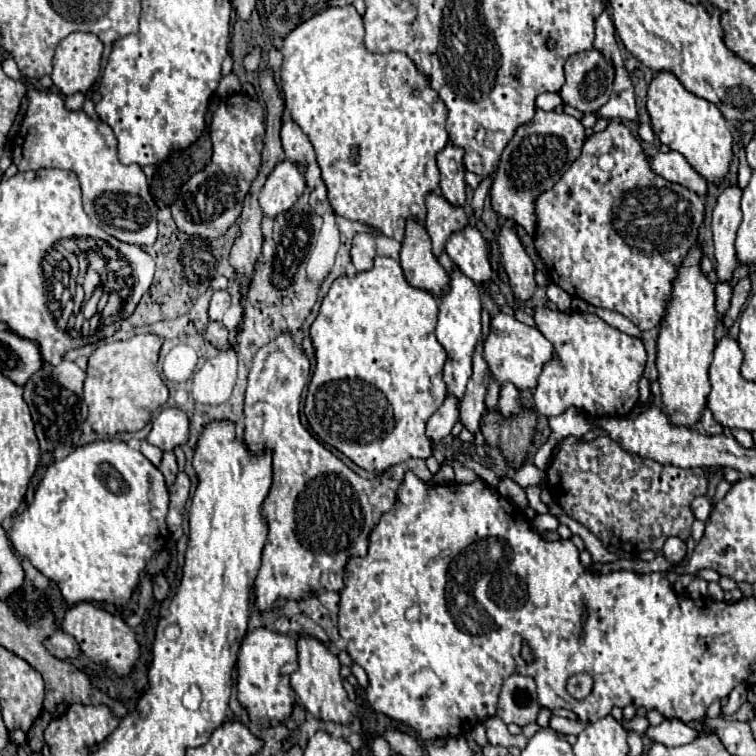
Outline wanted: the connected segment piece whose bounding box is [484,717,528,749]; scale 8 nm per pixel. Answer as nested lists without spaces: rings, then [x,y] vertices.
[[[490,717],[484,721],[484,729],[488,735],[488,741],[492,745],[502,745],[502,747],[510,747],[516,745],[518,749],[524,749],[528,745],[528,739],[524,735],[510,735],[506,729],[506,723],[500,717]]]

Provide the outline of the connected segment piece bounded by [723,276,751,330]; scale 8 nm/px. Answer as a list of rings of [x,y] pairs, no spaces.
[[[750,276],[740,280],[735,285],[730,308],[725,314],[725,318],[723,320],[726,330],[729,330],[734,322],[738,319],[742,309],[744,308],[744,303],[749,296],[750,290]]]

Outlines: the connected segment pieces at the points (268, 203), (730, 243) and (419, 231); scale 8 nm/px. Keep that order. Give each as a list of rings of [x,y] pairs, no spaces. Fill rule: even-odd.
[[[290,161],[278,163],[260,191],[260,209],[264,217],[276,219],[276,215],[288,211],[304,193],[304,189],[306,181],[302,169]]]
[[[736,185],[726,187],[720,193],[718,203],[714,207],[714,215],[712,215],[714,267],[716,267],[716,277],[724,283],[732,281],[734,269],[738,267],[734,239],[736,239],[736,231],[738,231],[738,225],[742,219],[740,195],[742,195],[742,191]]]
[[[408,221],[406,237],[400,251],[400,265],[406,281],[422,291],[440,297],[440,287],[448,283],[448,273],[432,255],[430,237],[420,223]]]

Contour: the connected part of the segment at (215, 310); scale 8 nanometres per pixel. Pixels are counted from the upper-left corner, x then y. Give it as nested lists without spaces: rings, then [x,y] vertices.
[[[216,289],[210,299],[210,319],[222,321],[228,307],[230,307],[230,293],[226,289]]]

